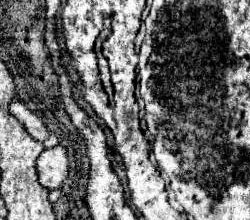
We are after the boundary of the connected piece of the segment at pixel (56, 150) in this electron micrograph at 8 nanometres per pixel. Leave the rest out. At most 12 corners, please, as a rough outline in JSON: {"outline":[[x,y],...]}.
{"outline":[[62,146],[46,148],[36,160],[38,182],[69,195],[68,160]]}

